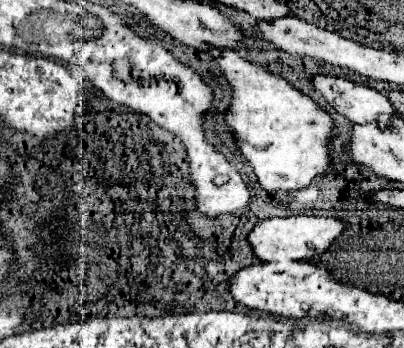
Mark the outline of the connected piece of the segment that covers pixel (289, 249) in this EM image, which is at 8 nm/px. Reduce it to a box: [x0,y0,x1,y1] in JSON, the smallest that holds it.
[248,216,348,262]

